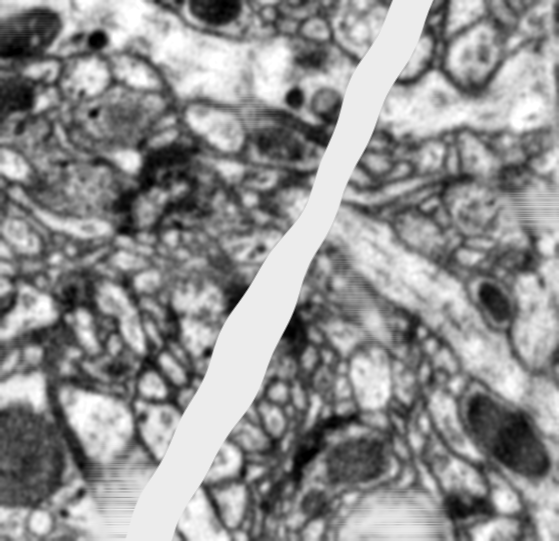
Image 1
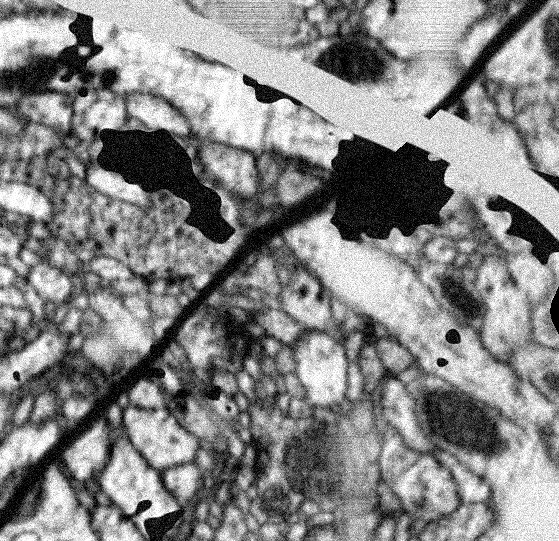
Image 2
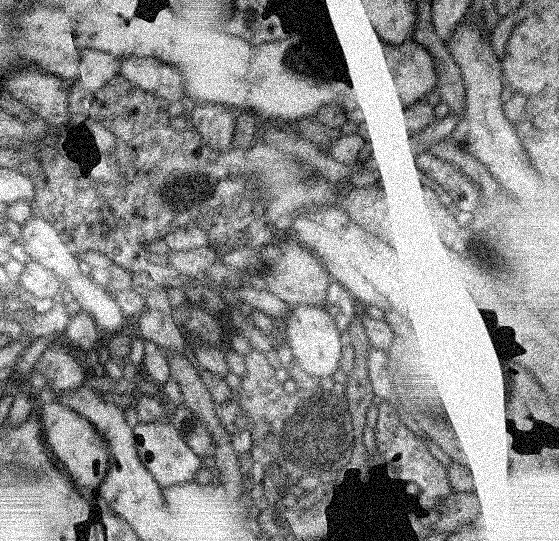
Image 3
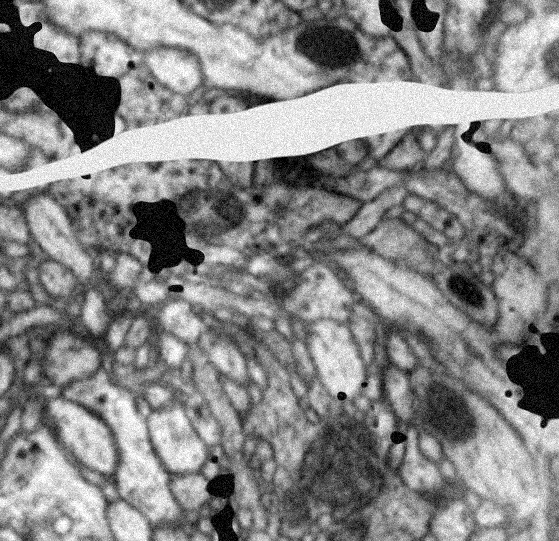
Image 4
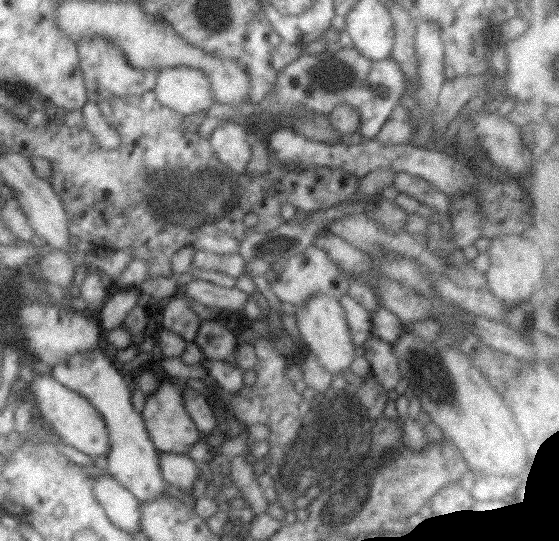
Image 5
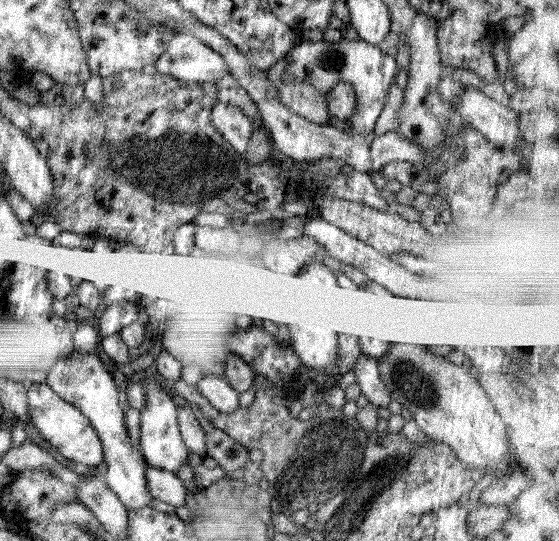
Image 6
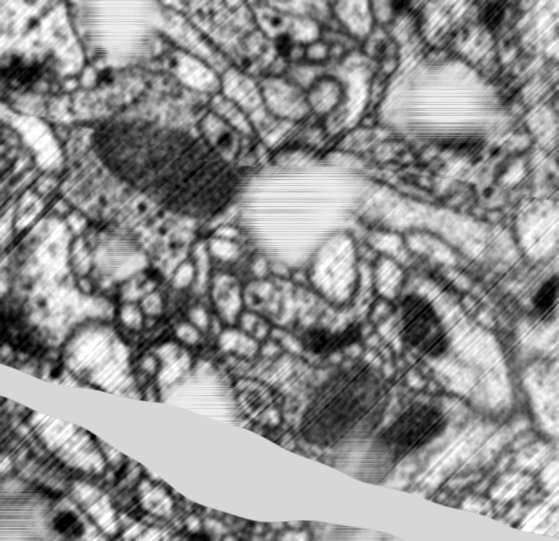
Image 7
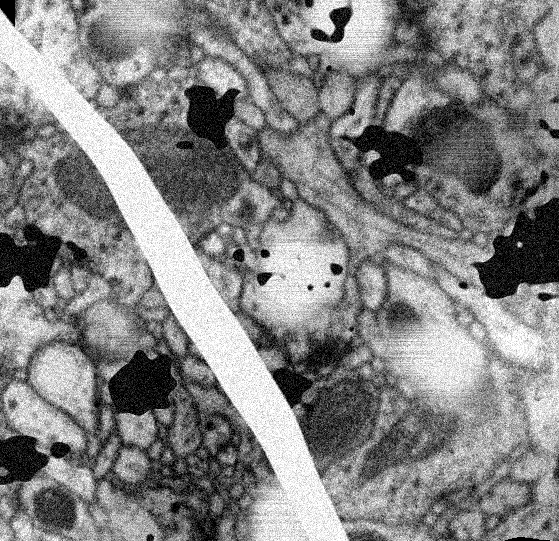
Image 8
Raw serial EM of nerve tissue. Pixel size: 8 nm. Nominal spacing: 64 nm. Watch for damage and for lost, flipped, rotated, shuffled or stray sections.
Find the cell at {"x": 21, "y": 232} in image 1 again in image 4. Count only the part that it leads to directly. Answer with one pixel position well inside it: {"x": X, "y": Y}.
{"x": 57, "y": 281}

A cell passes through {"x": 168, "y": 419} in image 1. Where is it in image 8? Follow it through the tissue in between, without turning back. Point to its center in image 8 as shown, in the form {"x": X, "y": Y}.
{"x": 136, "y": 425}

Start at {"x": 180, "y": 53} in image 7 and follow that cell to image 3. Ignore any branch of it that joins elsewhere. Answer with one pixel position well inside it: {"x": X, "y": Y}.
{"x": 147, "y": 74}

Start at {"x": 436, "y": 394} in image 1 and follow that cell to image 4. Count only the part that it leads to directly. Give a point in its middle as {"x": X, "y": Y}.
{"x": 396, "y": 385}

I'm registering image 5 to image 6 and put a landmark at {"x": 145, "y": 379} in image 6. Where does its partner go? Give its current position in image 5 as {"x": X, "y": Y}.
{"x": 146, "y": 362}

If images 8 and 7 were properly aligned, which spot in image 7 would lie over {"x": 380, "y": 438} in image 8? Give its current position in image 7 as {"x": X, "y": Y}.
{"x": 386, "y": 428}

